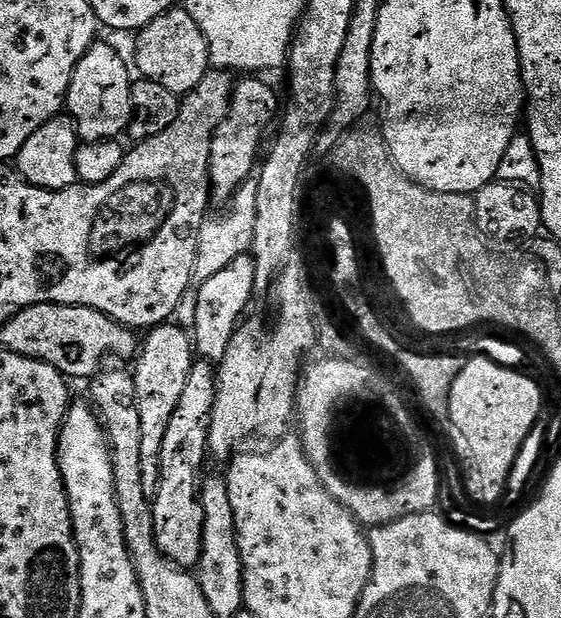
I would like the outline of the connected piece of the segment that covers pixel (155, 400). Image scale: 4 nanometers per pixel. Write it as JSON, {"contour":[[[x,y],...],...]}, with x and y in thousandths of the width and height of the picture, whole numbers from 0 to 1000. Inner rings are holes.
{"contour":[[[310,519],[266,531],[258,542],[235,587],[235,605],[242,623],[242,655],[250,662],[250,767],[257,798],[271,804],[280,798],[285,778],[285,727],[292,720],[292,701],[299,694],[299,681],[307,681],[307,668],[314,668],[321,641],[328,638],[335,604],[346,595],[349,563],[340,537]]]}

